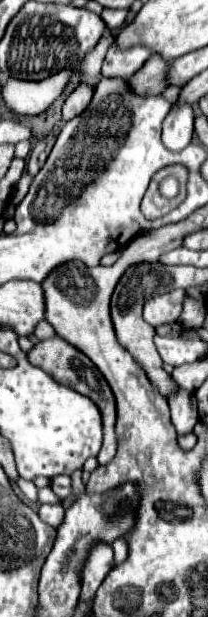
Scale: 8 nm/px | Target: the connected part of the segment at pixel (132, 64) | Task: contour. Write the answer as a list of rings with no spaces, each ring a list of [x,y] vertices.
[[[111,46],[103,62],[103,76],[117,76],[117,78],[127,80],[145,64],[149,56],[151,52],[145,46],[143,48],[135,46],[125,52],[117,50],[117,46]]]

